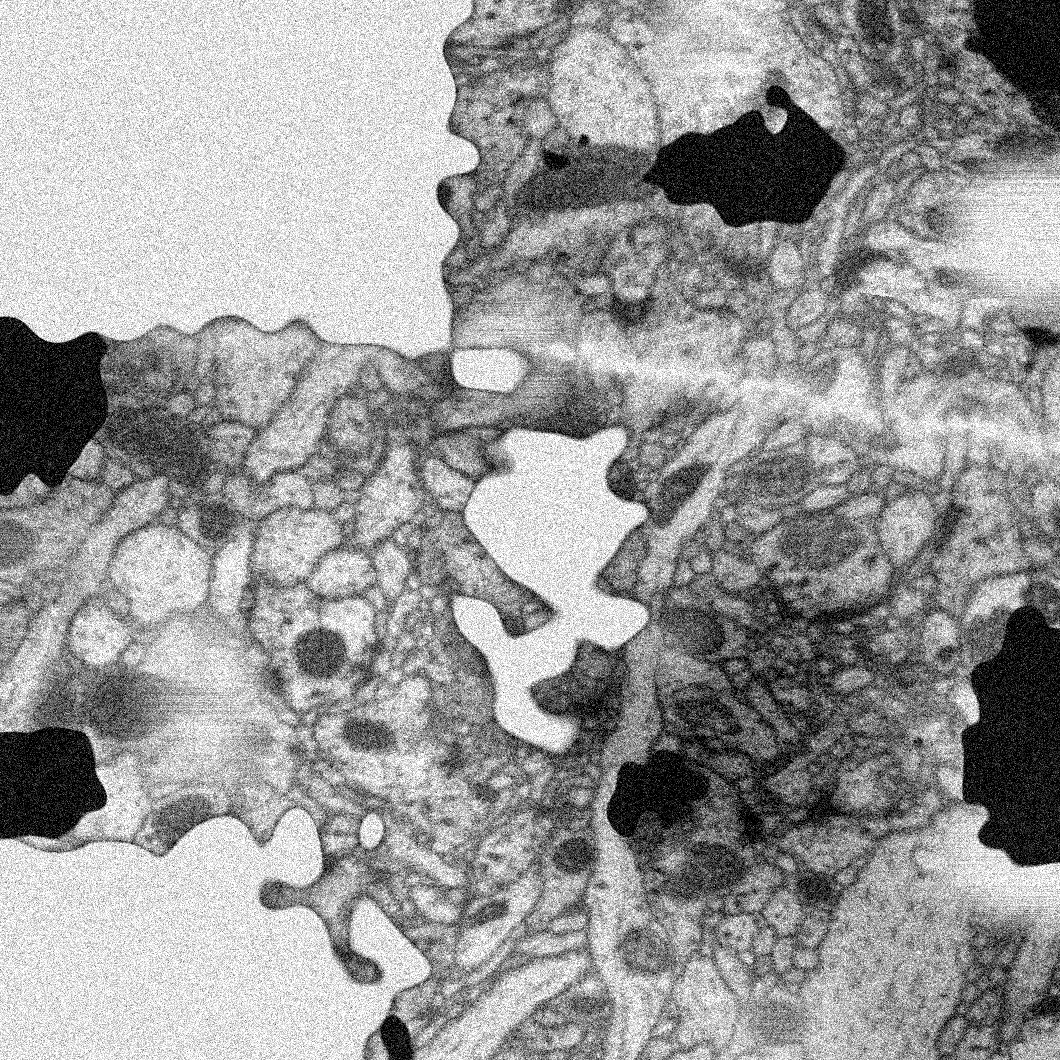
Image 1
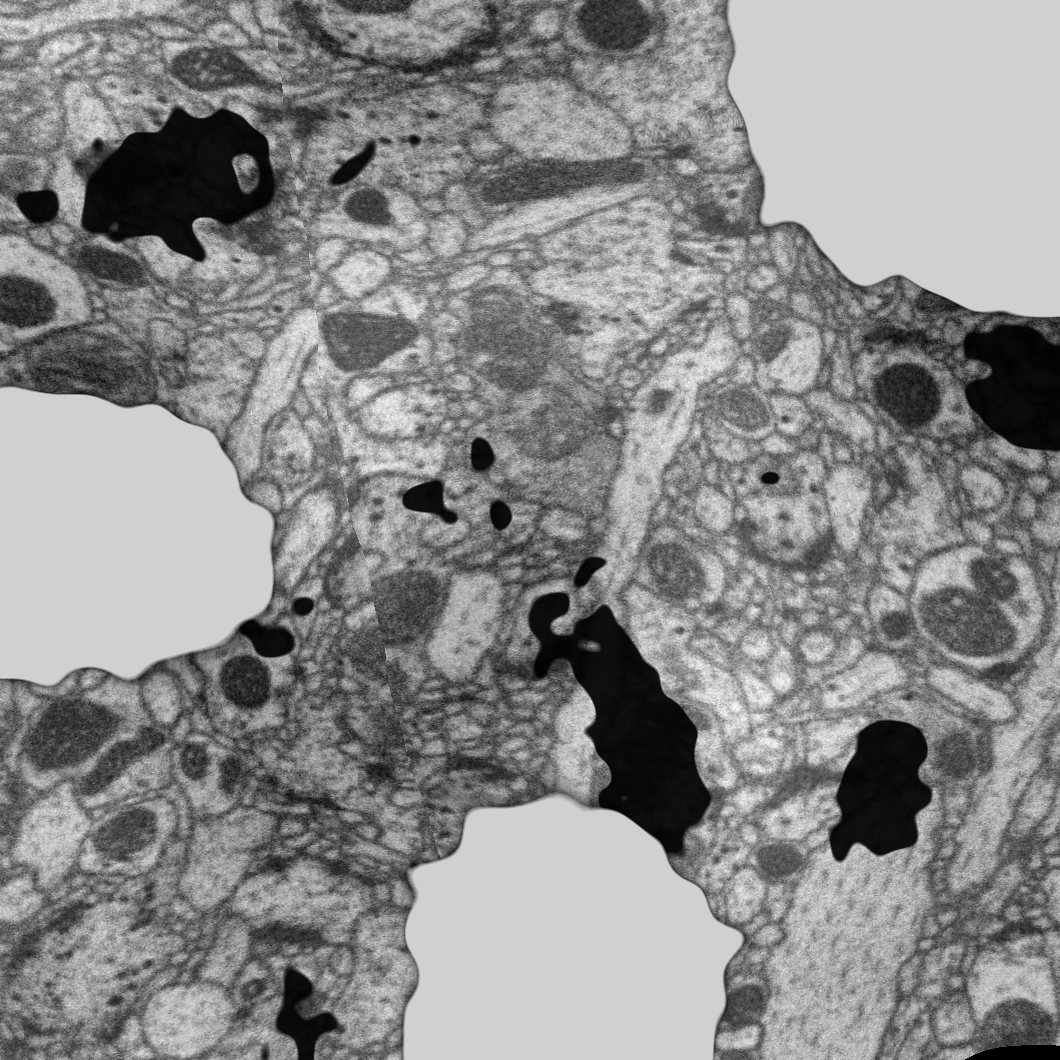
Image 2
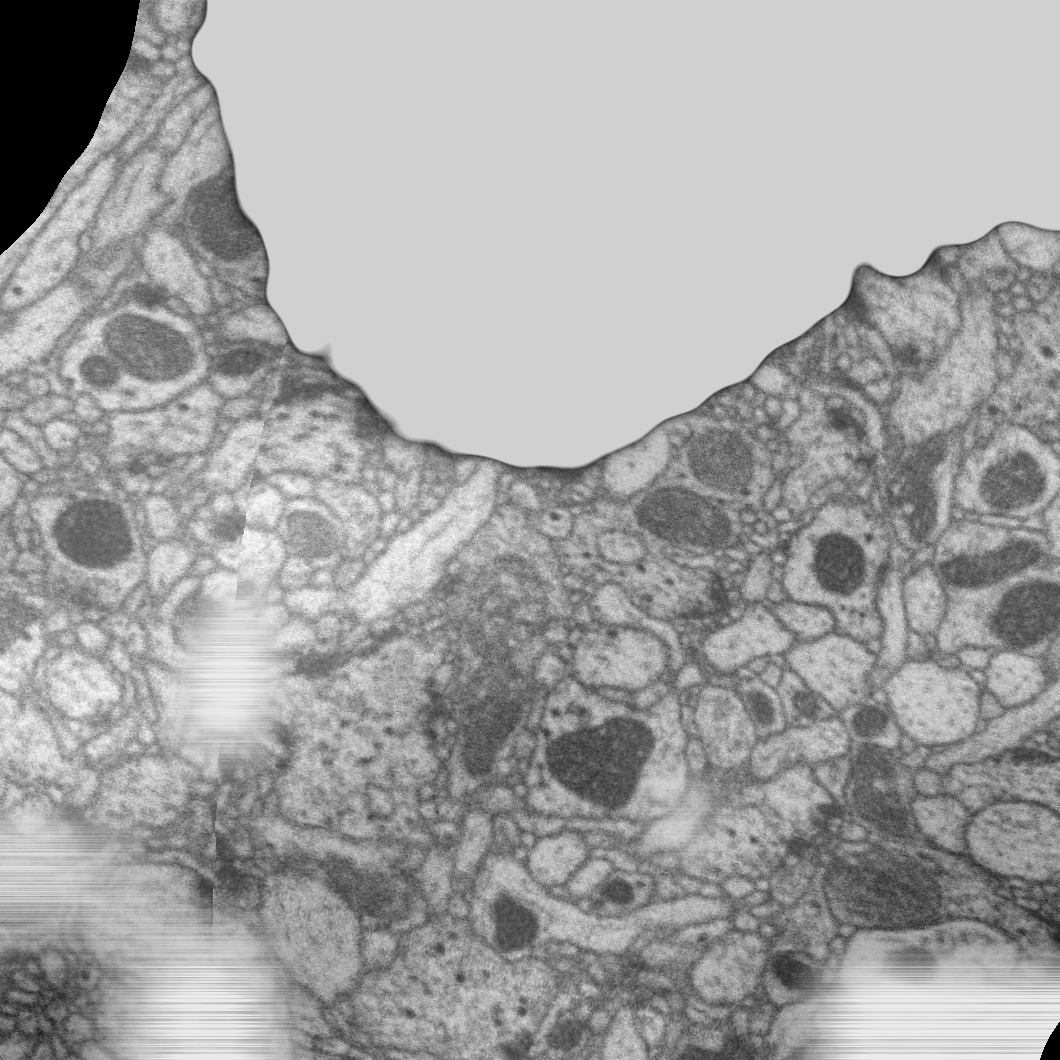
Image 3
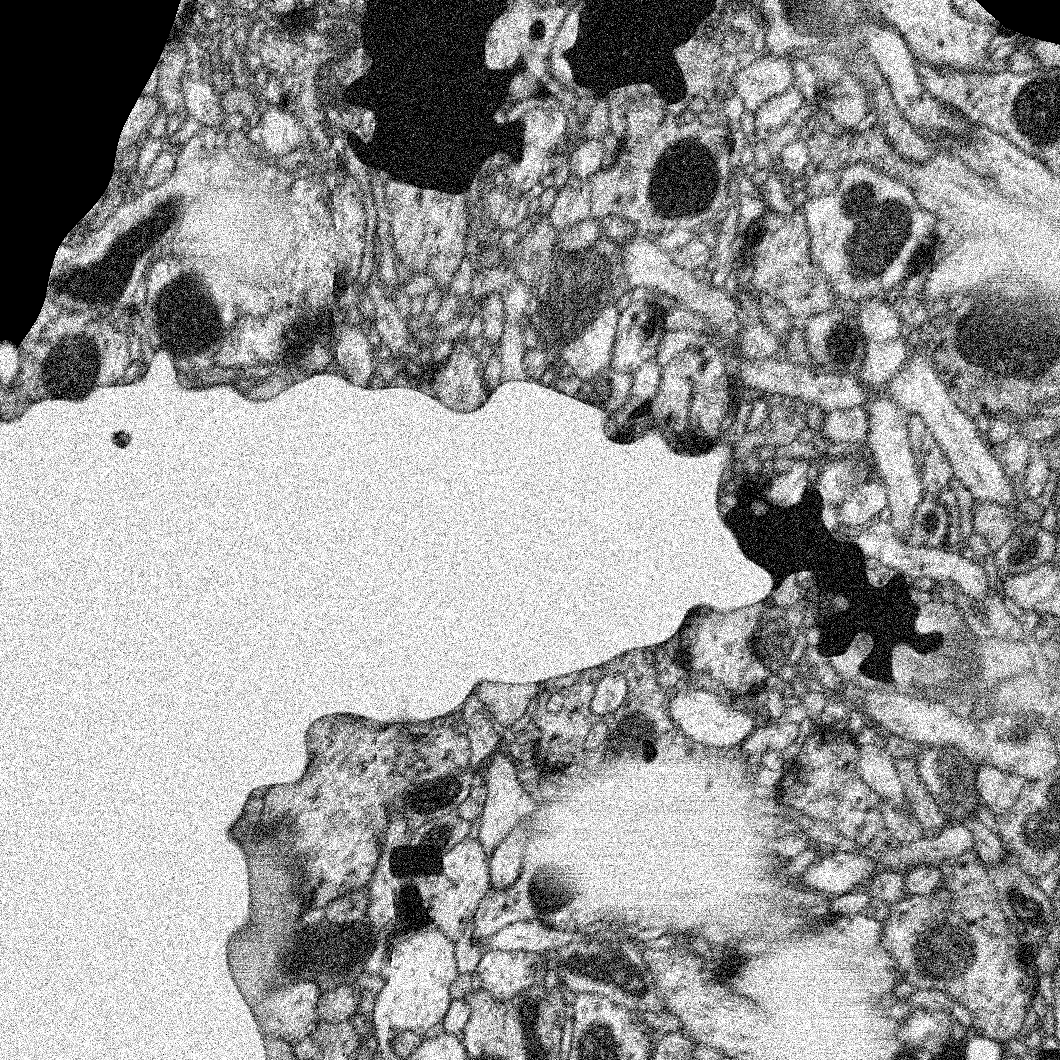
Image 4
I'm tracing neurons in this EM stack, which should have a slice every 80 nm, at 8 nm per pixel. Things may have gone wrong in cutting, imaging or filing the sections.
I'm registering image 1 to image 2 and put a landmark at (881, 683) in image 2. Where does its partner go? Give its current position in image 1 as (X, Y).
(921, 718)

